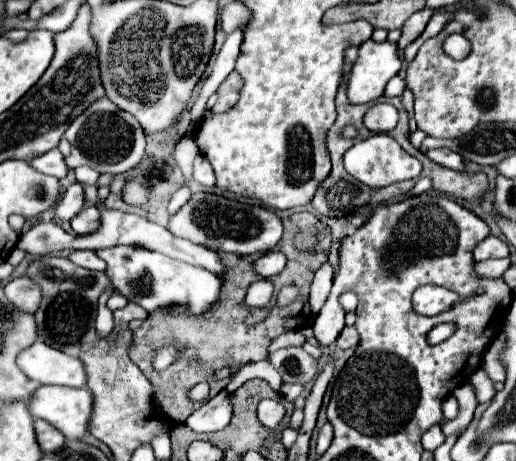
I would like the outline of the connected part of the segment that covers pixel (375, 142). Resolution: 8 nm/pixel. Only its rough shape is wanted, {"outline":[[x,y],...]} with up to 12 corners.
{"outline":[[373,134],[343,156],[369,188],[417,178],[421,162],[391,136]]}

